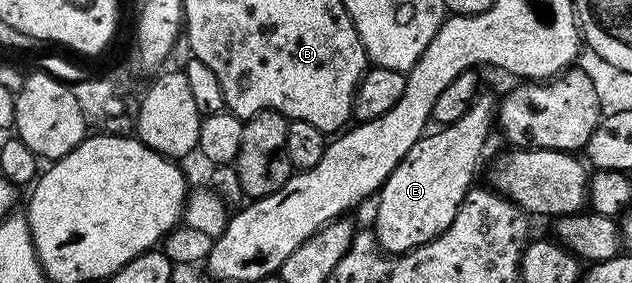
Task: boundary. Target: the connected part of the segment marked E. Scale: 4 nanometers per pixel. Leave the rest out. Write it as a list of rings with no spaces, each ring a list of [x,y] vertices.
[[[487,91],[481,92],[477,96],[476,100],[473,101],[470,108],[459,117],[456,122],[452,125],[446,125],[437,128],[435,131],[437,133],[432,133],[433,131],[425,132],[423,137],[418,139],[418,143],[414,143],[414,147],[410,147],[410,151],[404,156],[404,162],[397,167],[395,171],[390,174],[386,179],[386,183],[381,187],[378,194],[378,200],[380,202],[376,205],[376,226],[374,226],[374,232],[376,235],[376,243],[384,250],[385,253],[389,255],[399,255],[402,253],[407,253],[409,249],[417,249],[422,247],[426,243],[430,243],[438,235],[442,235],[442,231],[446,231],[450,227],[450,223],[454,223],[454,215],[456,210],[460,208],[461,203],[464,201],[465,195],[468,194],[468,190],[473,188],[474,182],[472,181],[476,177],[476,168],[480,165],[480,152],[484,149],[484,144],[488,141],[488,132],[494,129],[494,101],[492,105],[492,97]]]

